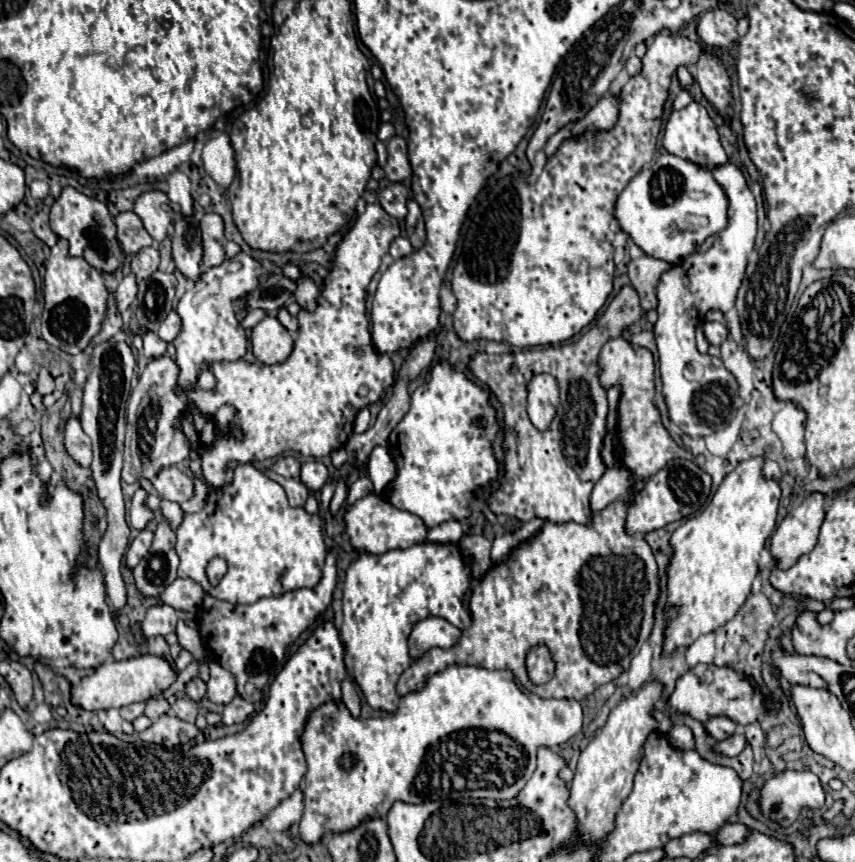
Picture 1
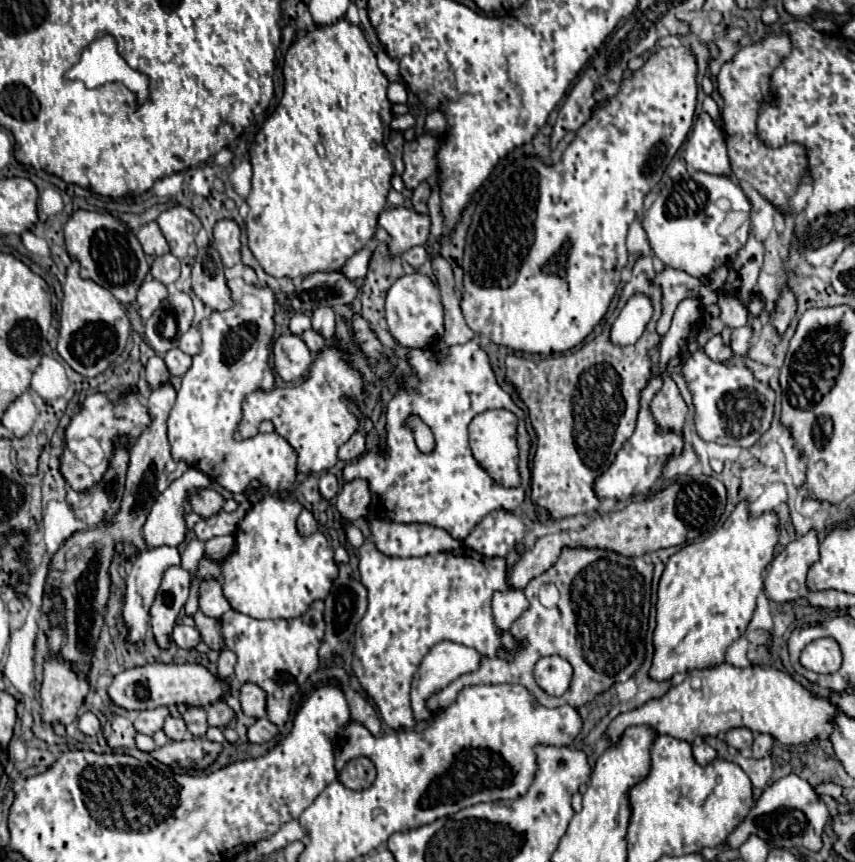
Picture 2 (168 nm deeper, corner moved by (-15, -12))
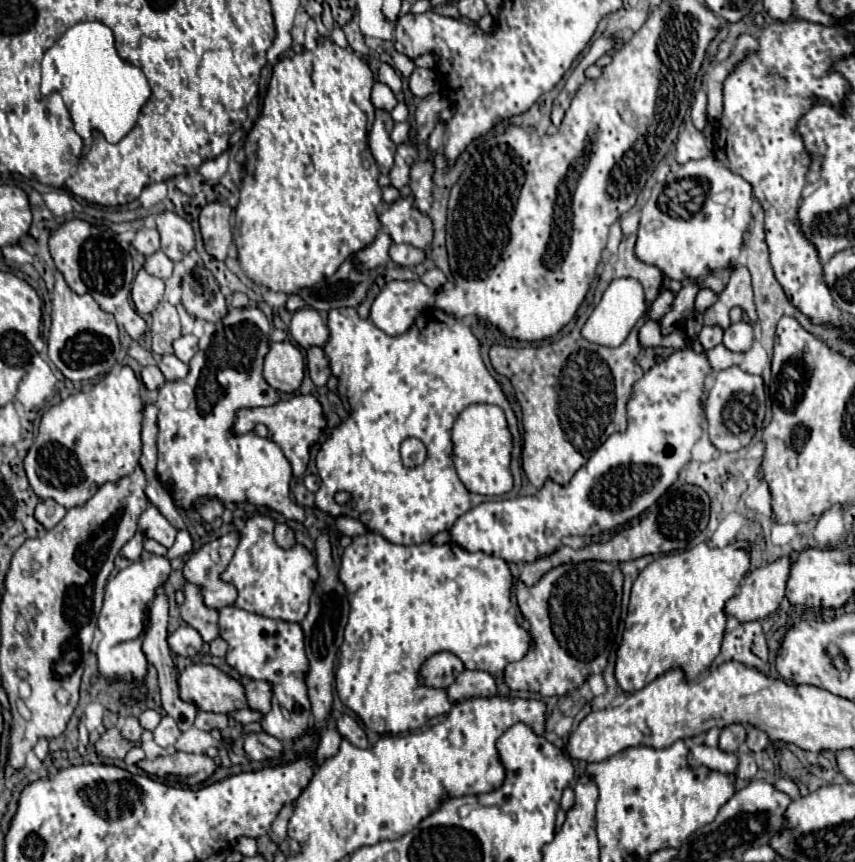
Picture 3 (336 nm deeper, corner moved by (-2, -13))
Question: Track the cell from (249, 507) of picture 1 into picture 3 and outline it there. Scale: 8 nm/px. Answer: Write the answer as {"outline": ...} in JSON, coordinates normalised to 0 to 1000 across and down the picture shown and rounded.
{"outline":[[[306,597],[292,600],[283,614],[283,628],[278,630],[276,642],[260,672],[276,679],[276,704],[309,716],[351,723],[360,711],[360,695],[372,674],[370,648],[353,632],[344,632],[342,637],[327,637],[318,618],[318,602]]]}

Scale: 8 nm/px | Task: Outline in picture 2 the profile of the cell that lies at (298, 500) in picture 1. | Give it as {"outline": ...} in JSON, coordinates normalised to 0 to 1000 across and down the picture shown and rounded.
{"outline":[[[354,592],[350,603],[347,603],[347,613],[350,613],[352,619],[364,619],[373,613],[373,608],[371,608],[371,603],[366,601],[366,596],[361,592]]]}

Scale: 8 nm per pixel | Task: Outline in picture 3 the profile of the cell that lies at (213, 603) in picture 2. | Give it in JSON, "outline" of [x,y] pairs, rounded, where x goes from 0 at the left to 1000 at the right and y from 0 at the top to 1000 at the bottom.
{"outline":[[[267,618],[229,642],[222,644],[220,653],[215,655],[215,669],[222,676],[229,676],[239,686],[239,697],[246,704],[264,704],[274,702],[278,688],[271,676],[260,674],[260,665],[264,662],[264,655],[269,653],[274,637],[278,632],[278,618]]]}

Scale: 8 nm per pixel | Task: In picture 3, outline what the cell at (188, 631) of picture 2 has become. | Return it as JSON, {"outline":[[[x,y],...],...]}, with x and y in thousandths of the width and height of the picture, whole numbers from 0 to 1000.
{"outline":[[[208,727],[204,734],[196,737],[196,748],[206,760],[213,762],[229,762],[236,755],[236,739],[229,730],[225,727]]]}

